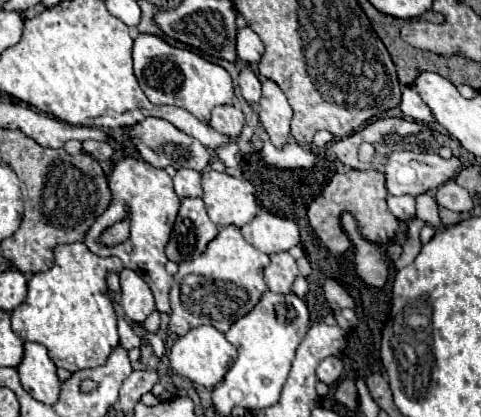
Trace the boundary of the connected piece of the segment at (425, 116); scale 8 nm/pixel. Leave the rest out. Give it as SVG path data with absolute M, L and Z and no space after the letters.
M404 86L404 88L402 88L402 104L400 104L400 110L402 110L406 116L410 116L412 120L416 120L416 122L424 122L424 124L434 122L432 110L430 110L428 104L420 98L420 94L416 94L416 90L410 88L410 86Z

